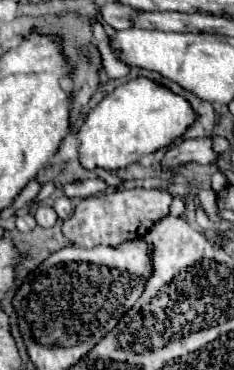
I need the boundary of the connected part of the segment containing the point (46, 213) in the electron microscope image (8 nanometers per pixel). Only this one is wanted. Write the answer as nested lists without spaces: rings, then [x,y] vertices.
[[[44,203],[36,207],[36,211],[34,211],[34,219],[36,219],[36,223],[38,223],[40,227],[52,227],[52,225],[58,221],[54,209],[52,209],[50,205],[44,205]]]

